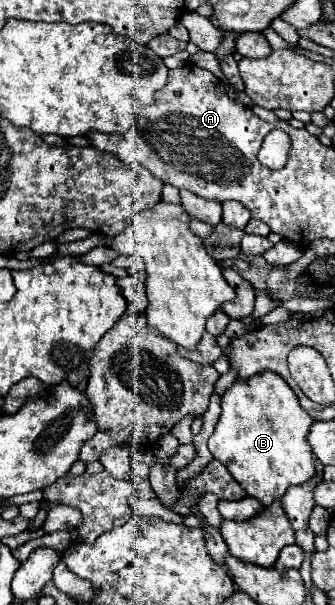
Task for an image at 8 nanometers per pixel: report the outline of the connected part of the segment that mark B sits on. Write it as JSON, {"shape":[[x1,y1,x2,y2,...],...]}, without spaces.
{"shape":[[268,371,246,381,236,381,222,395,222,415,208,439,208,449,214,459,228,467,250,497,268,507,288,487,302,485,316,475,314,453,306,443,312,423,314,419,304,413,286,381]]}

